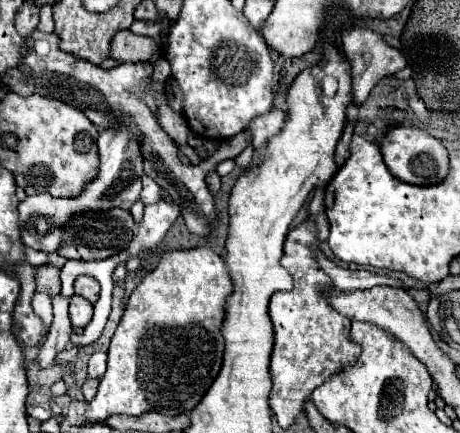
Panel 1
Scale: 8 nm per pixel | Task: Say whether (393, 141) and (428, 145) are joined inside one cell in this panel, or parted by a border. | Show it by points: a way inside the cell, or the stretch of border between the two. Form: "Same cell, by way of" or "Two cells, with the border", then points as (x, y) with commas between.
Same cell, by way of (410, 143)

